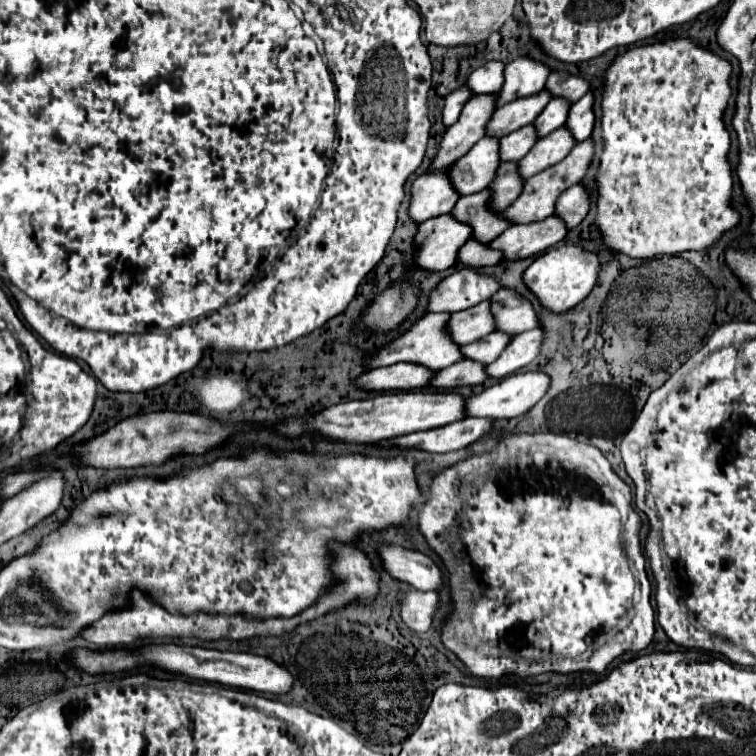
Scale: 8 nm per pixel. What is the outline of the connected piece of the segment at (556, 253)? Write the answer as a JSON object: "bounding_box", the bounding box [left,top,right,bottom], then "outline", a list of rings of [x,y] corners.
{"bounding_box":[524,245,602,313],"outline":[[[562,245],[540,253],[534,263],[524,271],[524,283],[528,289],[540,299],[540,303],[556,313],[566,311],[578,305],[598,281],[598,273],[602,269],[600,257],[592,251],[586,251],[578,245]]]}

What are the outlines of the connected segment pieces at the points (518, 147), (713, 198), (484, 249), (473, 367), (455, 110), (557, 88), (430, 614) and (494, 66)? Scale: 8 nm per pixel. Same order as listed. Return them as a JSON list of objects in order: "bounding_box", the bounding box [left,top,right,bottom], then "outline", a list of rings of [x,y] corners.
[{"bounding_box":[500,123,538,161],"outline":[[[532,123],[502,137],[500,139],[502,161],[520,161],[534,147],[536,141],[538,141],[538,133],[536,133],[536,127]]]},{"bounding_box":[596,39,740,257],"outline":[[[674,39],[666,43],[654,43],[646,47],[634,47],[626,51],[624,55],[616,57],[614,65],[606,73],[606,91],[602,97],[602,137],[604,137],[604,151],[600,155],[600,167],[596,171],[596,181],[600,187],[598,195],[598,213],[596,213],[596,225],[604,235],[604,243],[620,253],[626,253],[628,257],[654,257],[658,253],[680,253],[680,251],[702,251],[710,247],[726,229],[732,229],[740,221],[740,213],[730,207],[732,197],[732,171],[730,163],[726,159],[726,153],[730,149],[730,135],[722,123],[722,113],[730,99],[730,85],[728,75],[732,67],[728,61],[704,51],[702,47],[696,47],[690,39]]]},{"bounding_box":[458,241,502,267],"outline":[[[466,241],[458,253],[458,261],[468,263],[472,267],[486,267],[486,265],[496,265],[502,261],[502,251],[492,249],[490,245],[482,245],[480,241]]]},{"bounding_box":[432,361,486,389],"outline":[[[460,361],[436,373],[432,385],[440,389],[456,389],[464,385],[480,385],[486,377],[486,365],[478,365],[476,361]]]},{"bounding_box":[442,85,472,127],"outline":[[[466,85],[458,87],[456,91],[452,91],[448,97],[446,97],[446,103],[444,103],[444,113],[442,113],[442,121],[446,127],[454,125],[460,117],[460,111],[464,107],[464,103],[472,97],[470,89],[466,89]]]},{"bounding_box":[546,71,590,103],"outline":[[[552,71],[546,83],[546,89],[554,97],[566,97],[570,103],[576,103],[582,95],[588,93],[590,83],[584,77],[572,75],[568,71]]]},{"bounding_box":[402,591,440,633],"outline":[[[410,591],[404,599],[402,599],[402,619],[404,623],[416,631],[416,633],[424,633],[432,627],[436,613],[440,607],[440,597],[438,593],[422,593],[422,591]]]},{"bounding_box":[468,61,506,95],"outline":[[[488,61],[486,65],[478,67],[470,77],[468,77],[468,87],[472,89],[474,95],[482,93],[498,93],[502,89],[502,73],[504,73],[506,63],[504,61]]]}]

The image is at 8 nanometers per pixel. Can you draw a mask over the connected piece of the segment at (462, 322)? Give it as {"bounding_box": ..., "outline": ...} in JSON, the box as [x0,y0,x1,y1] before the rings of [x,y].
{"bounding_box":[448,301,496,345],"outline":[[[482,301],[470,309],[454,313],[448,329],[458,345],[468,345],[470,341],[478,341],[490,335],[496,331],[494,315],[490,313],[490,301]]]}

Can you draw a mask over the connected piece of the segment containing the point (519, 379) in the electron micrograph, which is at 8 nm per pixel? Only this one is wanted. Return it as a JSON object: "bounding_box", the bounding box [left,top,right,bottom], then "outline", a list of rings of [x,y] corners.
{"bounding_box":[466,371,550,419],"outline":[[[528,371],[528,373],[518,373],[512,377],[502,379],[500,383],[488,387],[480,395],[474,395],[466,403],[466,415],[468,417],[492,417],[492,419],[512,419],[528,413],[532,405],[536,405],[546,391],[550,389],[550,377],[542,371]]]}

